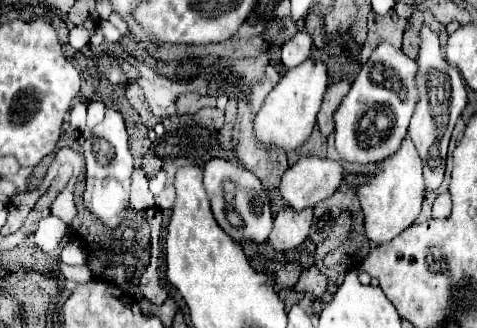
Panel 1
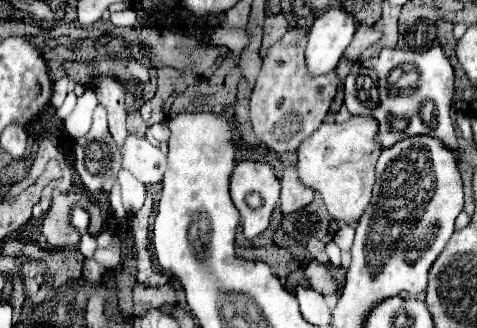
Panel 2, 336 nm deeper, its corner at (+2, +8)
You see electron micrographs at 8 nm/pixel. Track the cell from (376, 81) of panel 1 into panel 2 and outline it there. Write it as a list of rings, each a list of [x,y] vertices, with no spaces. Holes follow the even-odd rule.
[[[384,48],[378,58],[370,58],[352,66],[352,72],[344,80],[344,94],[344,104],[350,114],[372,116],[378,122],[382,148],[390,148],[404,138],[424,134],[440,140],[444,146],[454,150],[454,156],[460,162],[460,144],[450,116],[450,104],[454,96],[454,70],[442,48],[430,48],[426,52]],[[410,72],[418,74],[418,82],[412,94],[406,94],[406,90],[398,86],[396,78],[408,76]]]

